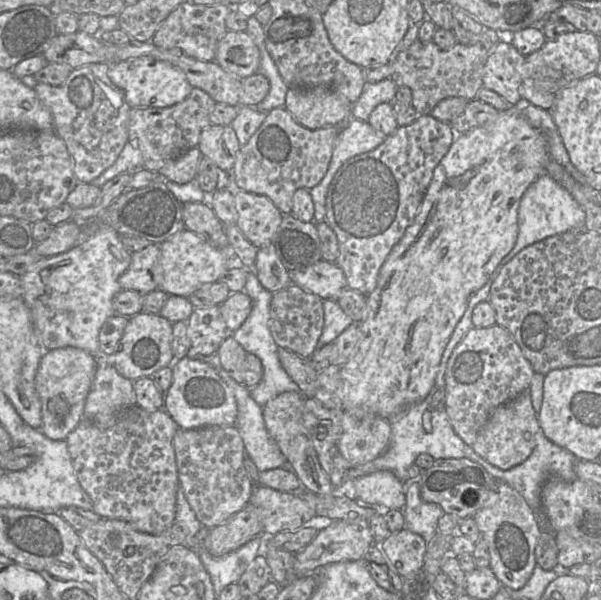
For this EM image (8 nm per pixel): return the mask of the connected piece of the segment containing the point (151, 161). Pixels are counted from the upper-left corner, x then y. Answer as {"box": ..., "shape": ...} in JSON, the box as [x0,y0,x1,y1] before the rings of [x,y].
{"box":[128,88,215,170],"shape":[[[193,88],[180,103],[166,108],[131,108],[128,138],[141,152],[143,168],[159,170],[188,150],[197,147],[201,132],[211,125],[209,116],[215,106],[214,100],[202,89]]]}

